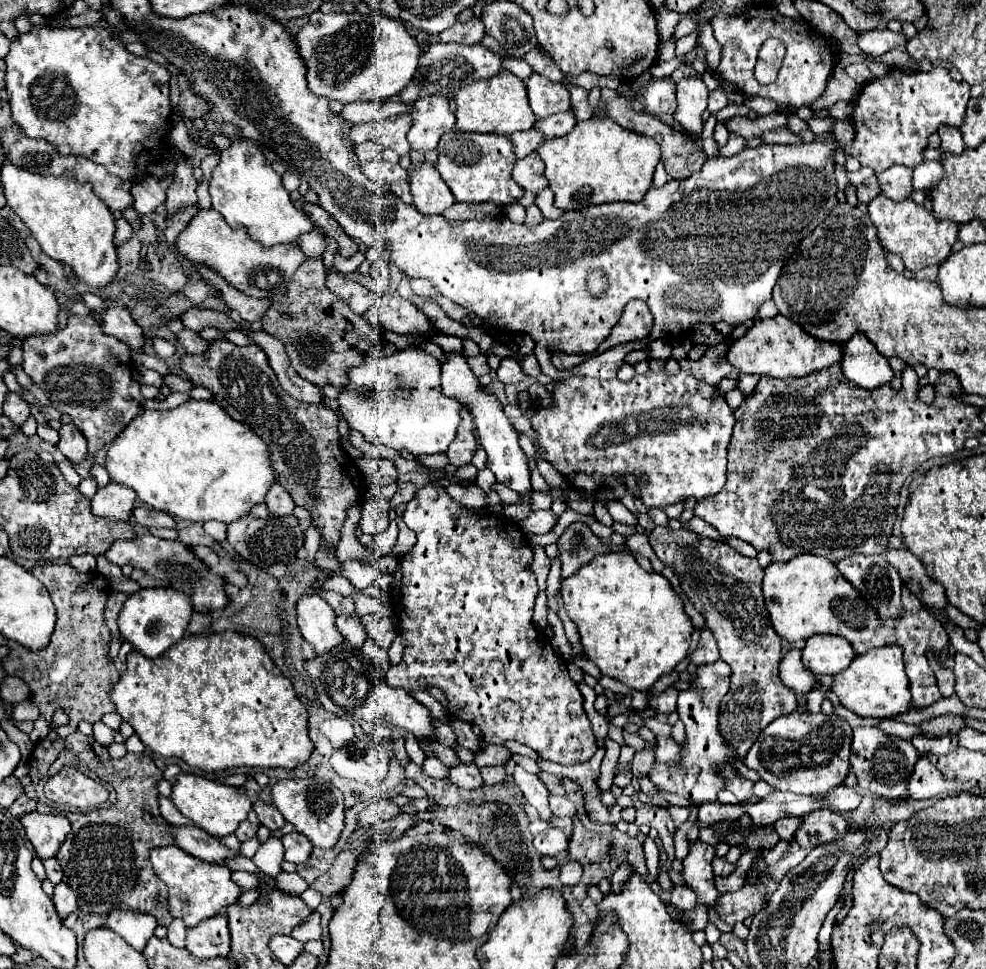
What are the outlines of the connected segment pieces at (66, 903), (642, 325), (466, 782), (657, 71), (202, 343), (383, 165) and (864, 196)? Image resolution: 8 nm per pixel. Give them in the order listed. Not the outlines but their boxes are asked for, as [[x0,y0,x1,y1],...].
[[53,883,77,919],[601,301,653,349],[449,763,483,789],[649,55,685,78],[177,329,209,355],[361,159,407,183],[857,177,879,203]]

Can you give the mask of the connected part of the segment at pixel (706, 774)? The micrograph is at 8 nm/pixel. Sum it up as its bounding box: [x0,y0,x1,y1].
[649,659,733,793]

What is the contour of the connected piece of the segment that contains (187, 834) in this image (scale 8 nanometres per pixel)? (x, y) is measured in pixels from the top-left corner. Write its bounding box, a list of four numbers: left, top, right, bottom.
[173,825,241,865]

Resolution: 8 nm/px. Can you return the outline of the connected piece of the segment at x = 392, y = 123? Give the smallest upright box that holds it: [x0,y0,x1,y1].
[371,115,413,155]

